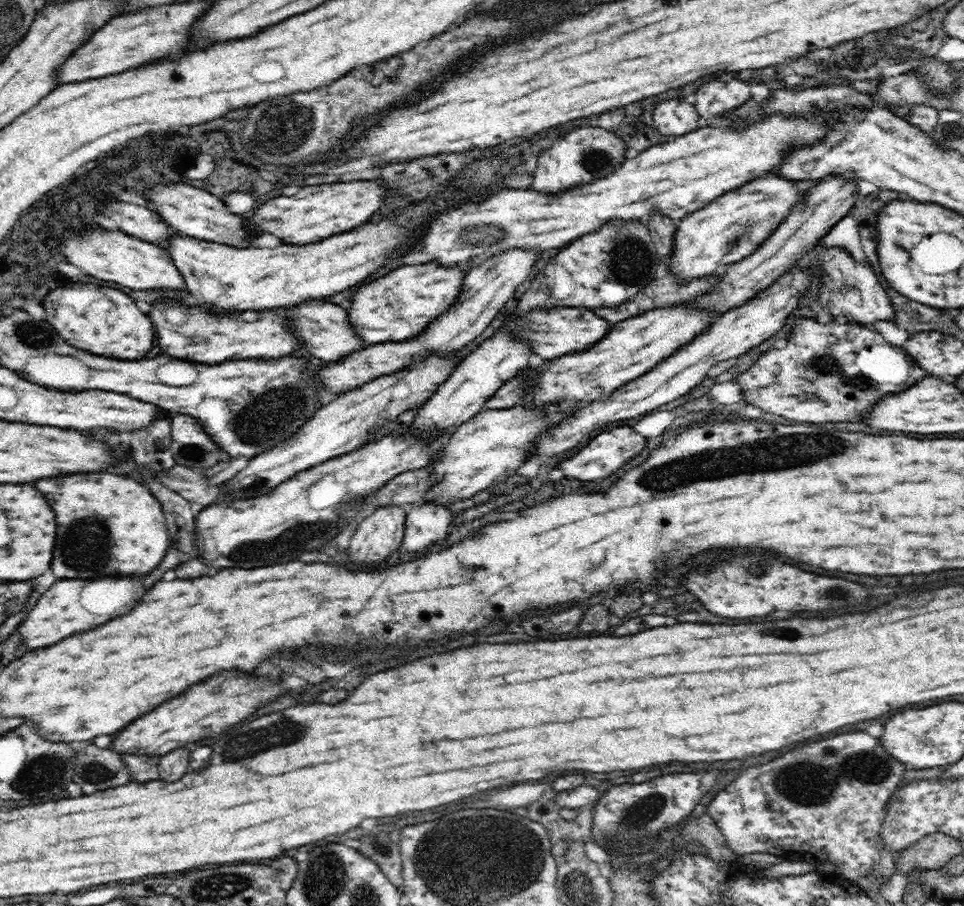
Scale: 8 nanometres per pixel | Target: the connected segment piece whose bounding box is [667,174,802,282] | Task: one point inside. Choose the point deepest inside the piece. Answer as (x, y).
(728, 229)

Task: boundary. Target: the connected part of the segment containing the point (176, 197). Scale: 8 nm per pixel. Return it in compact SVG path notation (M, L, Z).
M180 182L156 184L148 190L148 200L158 208L158 214L162 216L162 220L168 222L170 228L182 234L188 234L200 240L208 238L208 242L222 242L222 244L236 244L240 240L246 242L246 236L250 238L250 234L246 234L244 230L242 218L238 214L228 212L224 202L206 190L180 184Z

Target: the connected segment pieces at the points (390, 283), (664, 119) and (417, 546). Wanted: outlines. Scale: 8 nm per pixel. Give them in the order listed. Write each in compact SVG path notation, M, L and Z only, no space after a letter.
M432 262L396 268L394 272L362 286L352 296L352 306L348 310L350 324L366 344L388 340L404 342L408 338L416 338L432 320L436 320L448 306L456 302L462 278L462 270L442 268Z
M672 98L664 100L654 110L654 126L662 136L682 136L698 128L698 112L692 104Z
M424 501L407 507L404 548L408 552L420 552L448 536L448 524L452 513L447 506Z

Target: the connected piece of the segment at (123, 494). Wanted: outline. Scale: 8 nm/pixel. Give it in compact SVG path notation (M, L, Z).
M108 472L90 474L60 474L54 478L42 478L36 488L46 496L58 520L56 550L52 560L52 570L56 578L80 578L98 580L106 576L144 576L158 568L170 546L170 536L166 530L166 520L160 501L134 478L124 478Z

